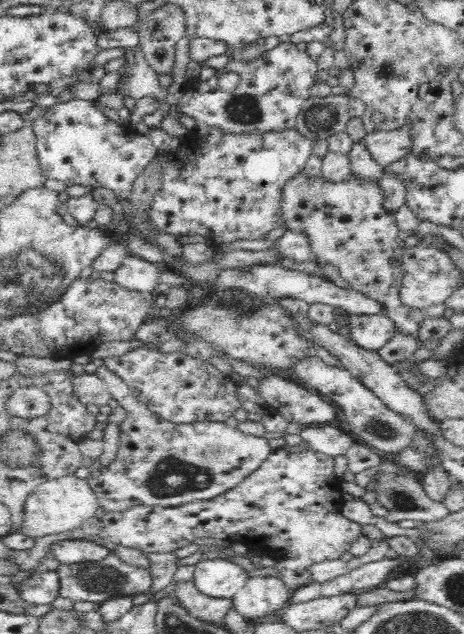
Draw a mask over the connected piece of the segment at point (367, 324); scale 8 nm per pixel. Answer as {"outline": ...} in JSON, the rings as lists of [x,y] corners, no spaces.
{"outline":[[[381,314],[350,315],[349,338],[362,348],[379,351],[397,333],[396,325]]]}

